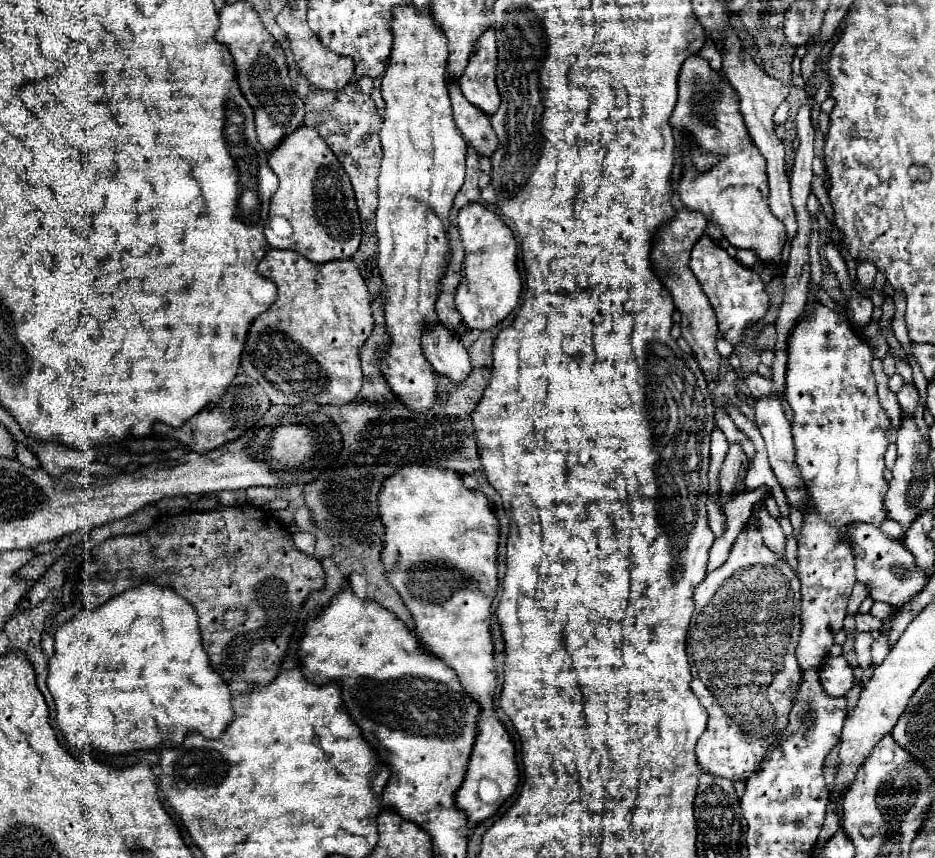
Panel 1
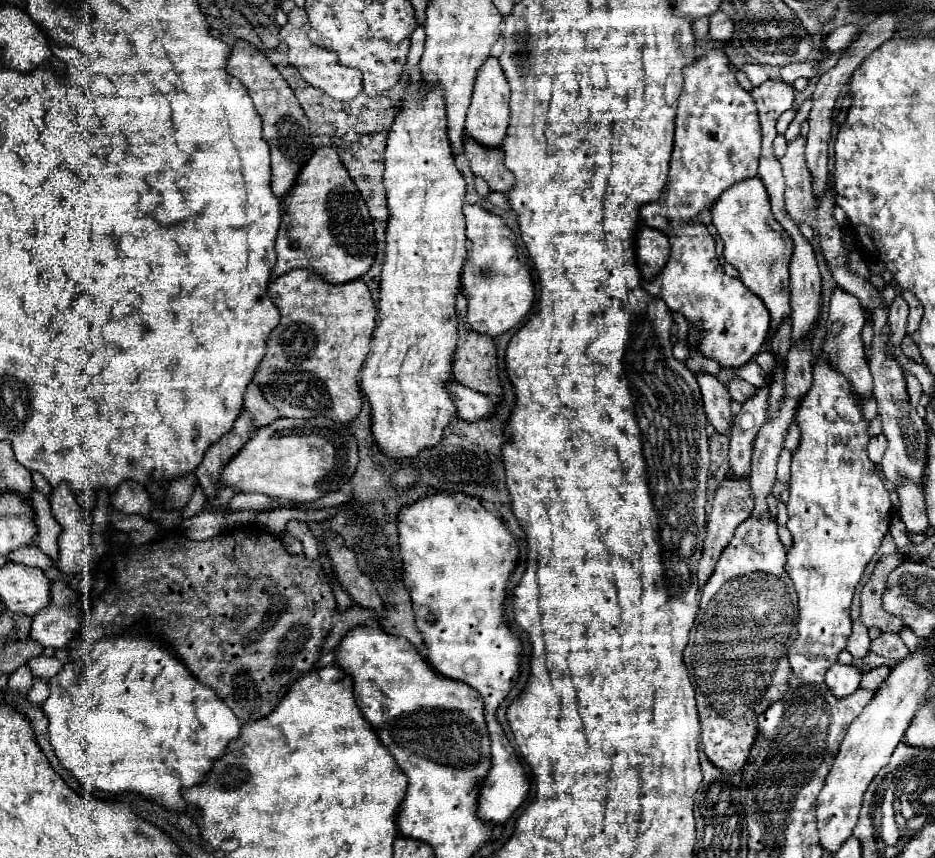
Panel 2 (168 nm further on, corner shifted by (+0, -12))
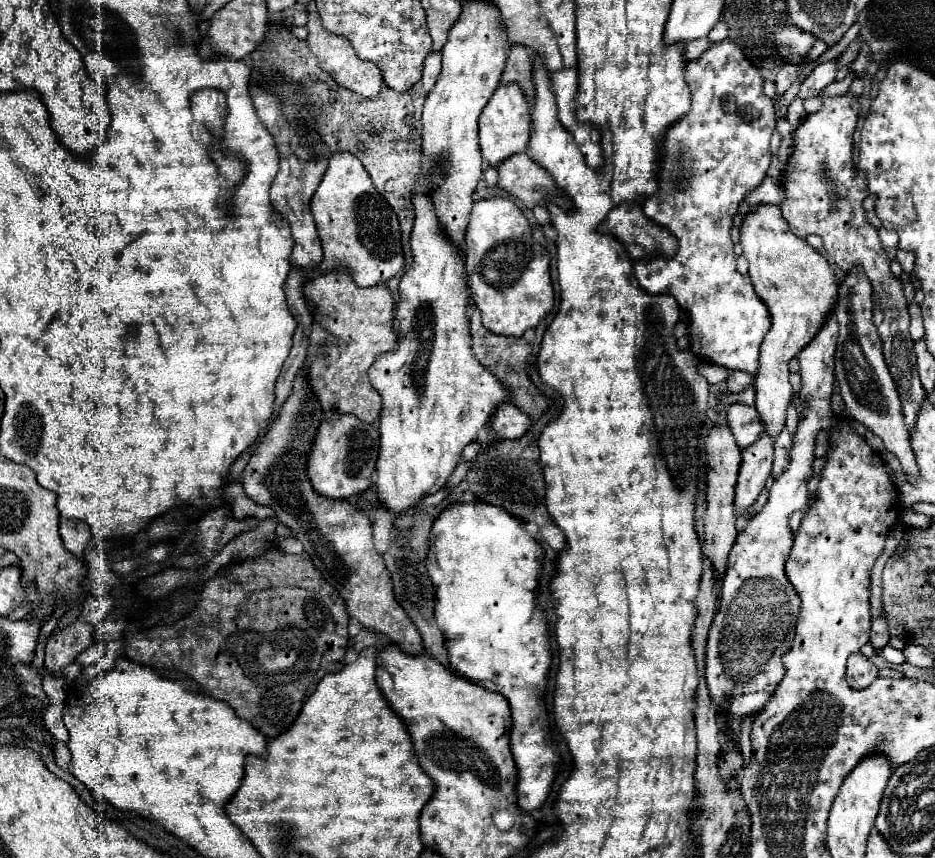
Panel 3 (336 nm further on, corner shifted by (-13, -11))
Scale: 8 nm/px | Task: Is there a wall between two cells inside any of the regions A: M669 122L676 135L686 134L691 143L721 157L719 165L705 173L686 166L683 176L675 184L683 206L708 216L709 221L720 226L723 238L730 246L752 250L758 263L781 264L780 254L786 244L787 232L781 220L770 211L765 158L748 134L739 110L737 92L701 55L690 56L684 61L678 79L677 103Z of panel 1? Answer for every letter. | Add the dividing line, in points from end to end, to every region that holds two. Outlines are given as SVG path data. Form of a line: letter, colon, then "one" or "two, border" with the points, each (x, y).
A: one

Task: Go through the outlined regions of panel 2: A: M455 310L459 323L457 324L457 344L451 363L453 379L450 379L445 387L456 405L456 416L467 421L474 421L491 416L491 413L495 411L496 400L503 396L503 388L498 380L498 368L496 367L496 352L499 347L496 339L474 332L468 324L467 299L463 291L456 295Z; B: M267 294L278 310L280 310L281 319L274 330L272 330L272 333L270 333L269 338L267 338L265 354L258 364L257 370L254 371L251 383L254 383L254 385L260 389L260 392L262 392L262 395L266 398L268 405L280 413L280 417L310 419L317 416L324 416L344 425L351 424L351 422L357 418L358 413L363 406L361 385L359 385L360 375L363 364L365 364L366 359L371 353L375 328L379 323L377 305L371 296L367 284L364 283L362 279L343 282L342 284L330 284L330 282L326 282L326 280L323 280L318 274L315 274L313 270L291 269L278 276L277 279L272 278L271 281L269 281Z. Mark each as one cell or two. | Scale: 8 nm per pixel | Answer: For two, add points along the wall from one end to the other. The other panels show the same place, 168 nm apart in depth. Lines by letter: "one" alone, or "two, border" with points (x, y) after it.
A: two, border (453, 379), (475, 389), (496, 399)
B: one

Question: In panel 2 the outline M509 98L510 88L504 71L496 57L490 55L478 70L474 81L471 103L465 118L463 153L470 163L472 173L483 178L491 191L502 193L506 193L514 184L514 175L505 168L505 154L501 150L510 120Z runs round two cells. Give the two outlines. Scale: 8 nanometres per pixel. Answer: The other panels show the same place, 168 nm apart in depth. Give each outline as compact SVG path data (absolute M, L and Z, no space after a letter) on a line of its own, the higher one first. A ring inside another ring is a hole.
M490 55L478 70L474 81L471 103L465 118L465 134L471 136L479 145L488 146L490 149L501 147L510 120L509 98L510 88L504 71L496 57Z
M466 134L463 153L470 163L472 173L483 178L491 191L506 193L514 184L514 175L505 168L505 154L501 147L490 149L488 146L479 145Z

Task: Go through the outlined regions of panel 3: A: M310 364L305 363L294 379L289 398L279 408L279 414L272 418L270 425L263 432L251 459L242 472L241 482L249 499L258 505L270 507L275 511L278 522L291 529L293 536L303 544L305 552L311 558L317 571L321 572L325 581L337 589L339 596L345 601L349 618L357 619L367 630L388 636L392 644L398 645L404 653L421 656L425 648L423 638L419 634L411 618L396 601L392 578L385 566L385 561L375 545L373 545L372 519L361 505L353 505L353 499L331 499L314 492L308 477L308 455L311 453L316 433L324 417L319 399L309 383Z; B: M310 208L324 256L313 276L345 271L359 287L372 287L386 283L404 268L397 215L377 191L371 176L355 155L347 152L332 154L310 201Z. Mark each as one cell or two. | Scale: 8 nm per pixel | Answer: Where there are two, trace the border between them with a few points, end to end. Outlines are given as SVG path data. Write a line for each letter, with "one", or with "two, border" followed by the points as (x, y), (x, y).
A: one
B: one

